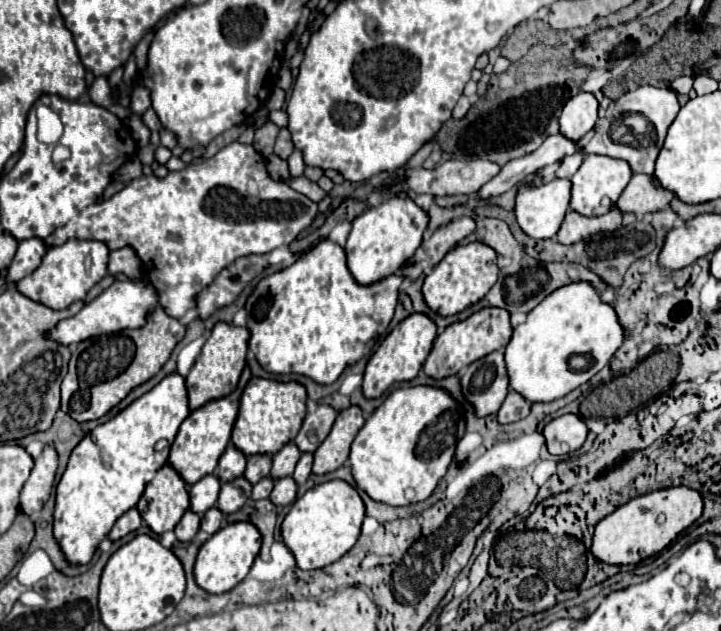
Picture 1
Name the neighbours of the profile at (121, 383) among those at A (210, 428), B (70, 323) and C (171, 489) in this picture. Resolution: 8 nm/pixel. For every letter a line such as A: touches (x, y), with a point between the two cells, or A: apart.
A: apart
B: touches (123, 329)
C: apart

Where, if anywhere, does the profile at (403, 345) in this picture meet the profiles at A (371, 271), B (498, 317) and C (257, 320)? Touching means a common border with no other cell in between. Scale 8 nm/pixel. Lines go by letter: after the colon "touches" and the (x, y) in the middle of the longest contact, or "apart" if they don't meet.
A: apart
B: touches (431, 350)
C: touches (379, 342)

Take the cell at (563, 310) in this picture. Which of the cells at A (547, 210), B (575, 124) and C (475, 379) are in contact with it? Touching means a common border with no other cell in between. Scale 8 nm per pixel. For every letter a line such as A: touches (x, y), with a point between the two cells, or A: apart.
A: apart
B: apart
C: touches (506, 368)

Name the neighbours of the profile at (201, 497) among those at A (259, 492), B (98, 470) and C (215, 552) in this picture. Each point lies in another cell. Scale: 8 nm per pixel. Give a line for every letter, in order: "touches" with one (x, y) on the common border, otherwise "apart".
A: apart
B: apart
C: apart

